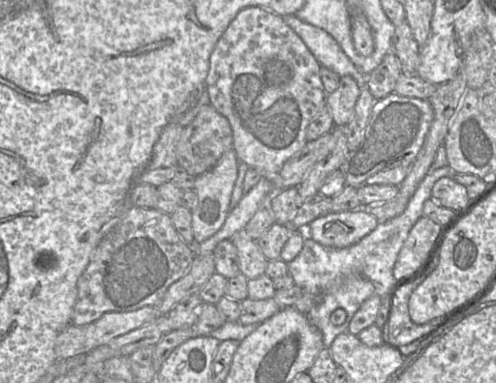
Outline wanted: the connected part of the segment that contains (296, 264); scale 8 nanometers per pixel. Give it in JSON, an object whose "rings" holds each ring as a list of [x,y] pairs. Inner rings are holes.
{"rings":[[[447,157],[442,166],[430,170],[424,177],[400,216],[379,223],[375,230],[358,243],[346,248],[331,248],[307,237],[301,252],[288,263],[289,275],[292,276],[295,285],[305,292],[294,304],[294,308],[304,313],[322,332],[324,348],[329,348],[339,334],[348,331],[354,314],[373,294],[394,296],[399,280],[394,277],[393,268],[410,230],[424,216],[423,205],[430,199],[435,182],[441,177],[454,178],[455,171],[448,165]],[[337,309],[343,309],[347,313],[346,320],[341,325],[333,325],[330,320],[331,314]]]}

